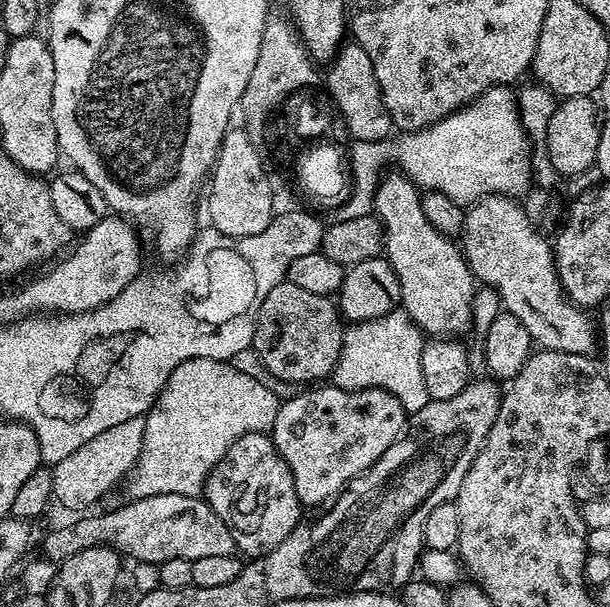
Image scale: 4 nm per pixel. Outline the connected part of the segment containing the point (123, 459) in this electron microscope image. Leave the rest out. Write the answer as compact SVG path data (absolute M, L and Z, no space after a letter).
M145 416L128 418L127 421L96 434L96 437L84 442L80 449L74 450L72 454L53 465L53 499L68 510L84 512L91 509L88 507L108 493L123 475L124 478L133 469L140 450L143 449L145 425Z

